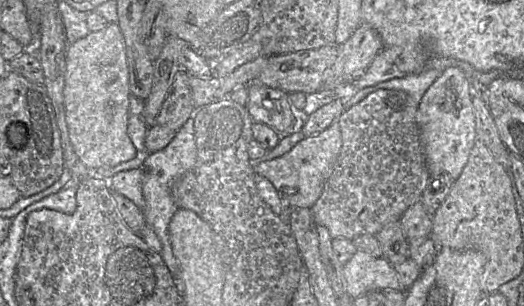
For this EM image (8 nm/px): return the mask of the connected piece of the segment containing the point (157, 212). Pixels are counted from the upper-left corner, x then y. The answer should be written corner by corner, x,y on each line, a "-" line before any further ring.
190,117
184,125
176,132
170,143
163,149
148,155
143,162
143,196
145,199
145,208
142,210
146,222
159,238
162,250
160,252
168,269
172,269
174,281
177,266
177,260
174,256
169,234
169,223
177,212
178,207
171,195
171,186
173,182
185,172
194,167
197,159
197,149
195,141
194,118

